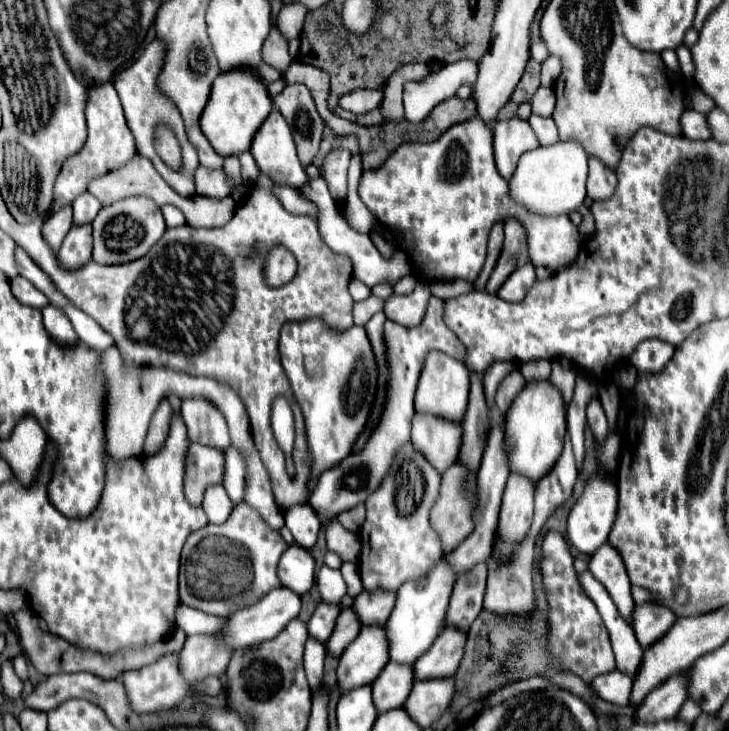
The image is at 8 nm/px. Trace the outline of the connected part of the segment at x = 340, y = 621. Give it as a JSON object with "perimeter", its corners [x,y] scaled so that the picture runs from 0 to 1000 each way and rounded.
{"perimeter":[[[473,830],[468,836],[468,841],[462,844],[462,858],[457,860],[457,869],[451,871],[451,880],[446,880],[449,896],[465,899],[471,893],[471,888],[492,869],[495,863],[495,852],[487,841],[487,836],[481,830]]]}

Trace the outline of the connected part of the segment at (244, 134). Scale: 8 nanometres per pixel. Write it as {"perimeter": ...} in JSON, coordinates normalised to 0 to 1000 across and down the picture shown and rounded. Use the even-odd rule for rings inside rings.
{"perimeter":[[[314,97],[295,108],[289,119],[289,130],[276,155],[273,171],[289,201],[303,215],[317,215],[317,212],[328,212],[331,207],[342,207],[347,196],[347,185],[366,163],[369,152],[372,152],[372,135],[366,130],[364,114],[353,108],[347,97]]]}

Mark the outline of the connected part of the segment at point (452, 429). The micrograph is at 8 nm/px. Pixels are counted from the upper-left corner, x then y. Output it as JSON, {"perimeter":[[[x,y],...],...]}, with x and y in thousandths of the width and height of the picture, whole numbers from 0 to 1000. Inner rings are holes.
{"perimeter":[[[569,568],[564,606],[602,647],[608,647],[627,631],[632,581],[616,579],[613,573],[599,573],[597,568]]]}

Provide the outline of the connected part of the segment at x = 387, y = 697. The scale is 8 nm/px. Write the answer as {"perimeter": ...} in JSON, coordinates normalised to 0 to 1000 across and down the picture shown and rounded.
{"perimeter":[[[531,907],[520,926],[509,934],[512,964],[520,975],[553,967],[567,940],[567,915],[561,910]]]}

